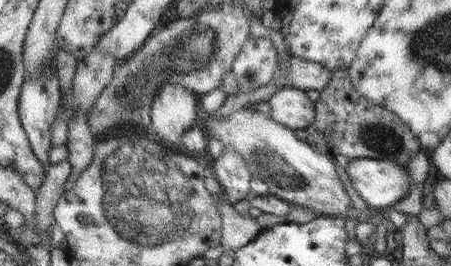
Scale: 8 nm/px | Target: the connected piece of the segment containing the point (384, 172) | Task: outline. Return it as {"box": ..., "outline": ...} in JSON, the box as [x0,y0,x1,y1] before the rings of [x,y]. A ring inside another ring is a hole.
{"box":[345,158,411,212],"outline":[[[351,158],[345,171],[361,199],[380,212],[411,192],[407,166],[388,159]]]}

